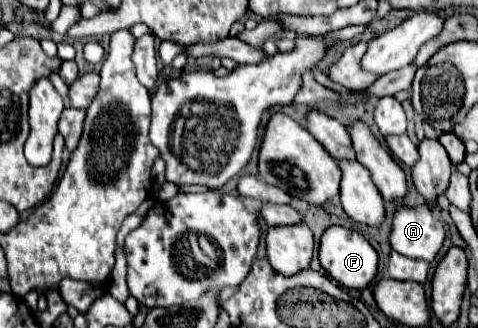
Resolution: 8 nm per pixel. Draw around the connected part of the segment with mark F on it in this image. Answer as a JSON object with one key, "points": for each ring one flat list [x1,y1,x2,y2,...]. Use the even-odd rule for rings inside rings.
{"points":[[329,227,323,237,321,237,321,245,319,245,319,261,323,265,323,269,343,287,347,289,357,289,363,291,365,287,371,285,371,281,377,275,377,251,369,245,369,241,359,235,357,231,345,229,345,227]]}

